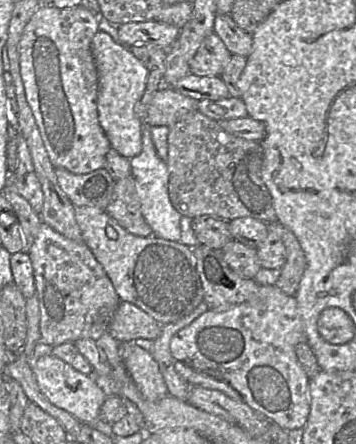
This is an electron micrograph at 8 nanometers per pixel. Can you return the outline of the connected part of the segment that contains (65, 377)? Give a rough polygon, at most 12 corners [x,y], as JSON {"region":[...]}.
{"region":[[53,355],[31,363],[39,389],[81,423],[107,396]]}

